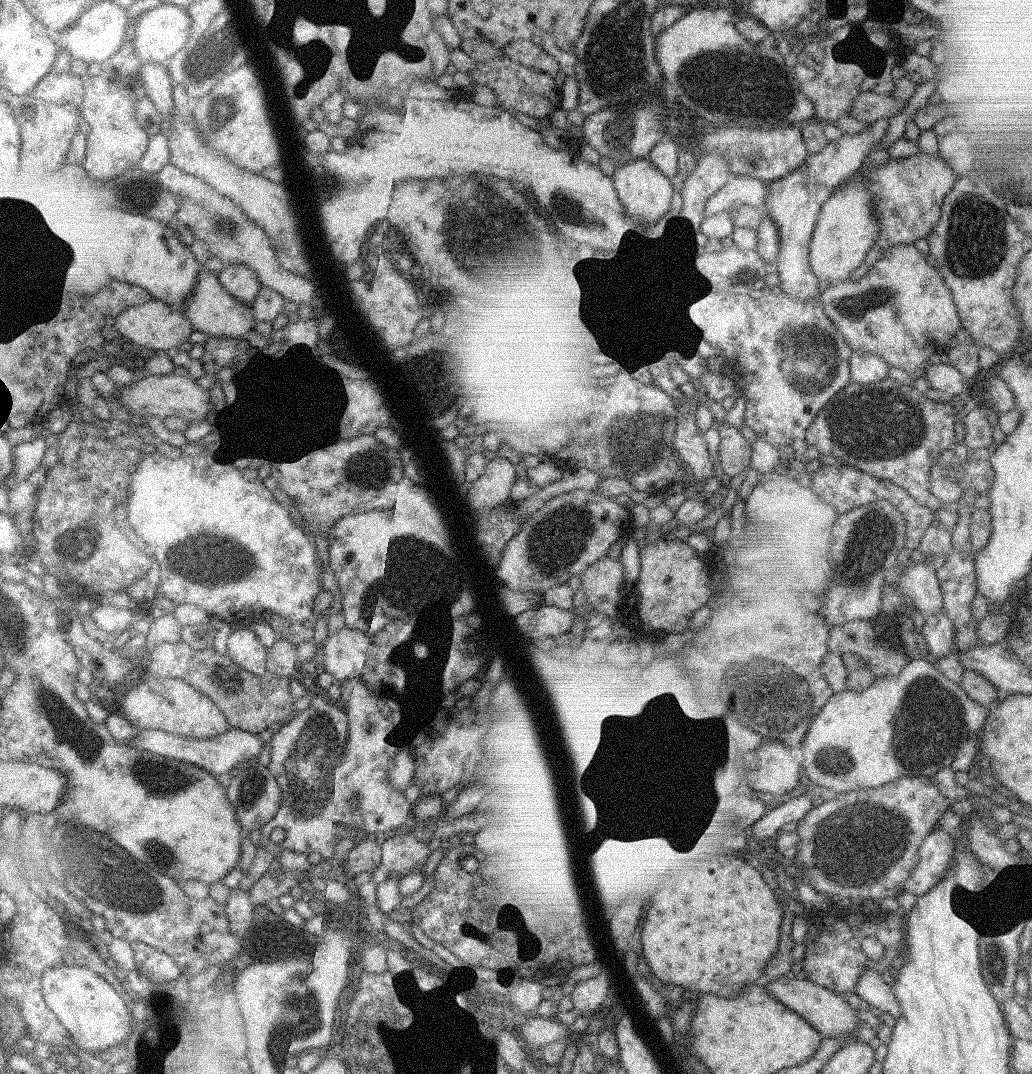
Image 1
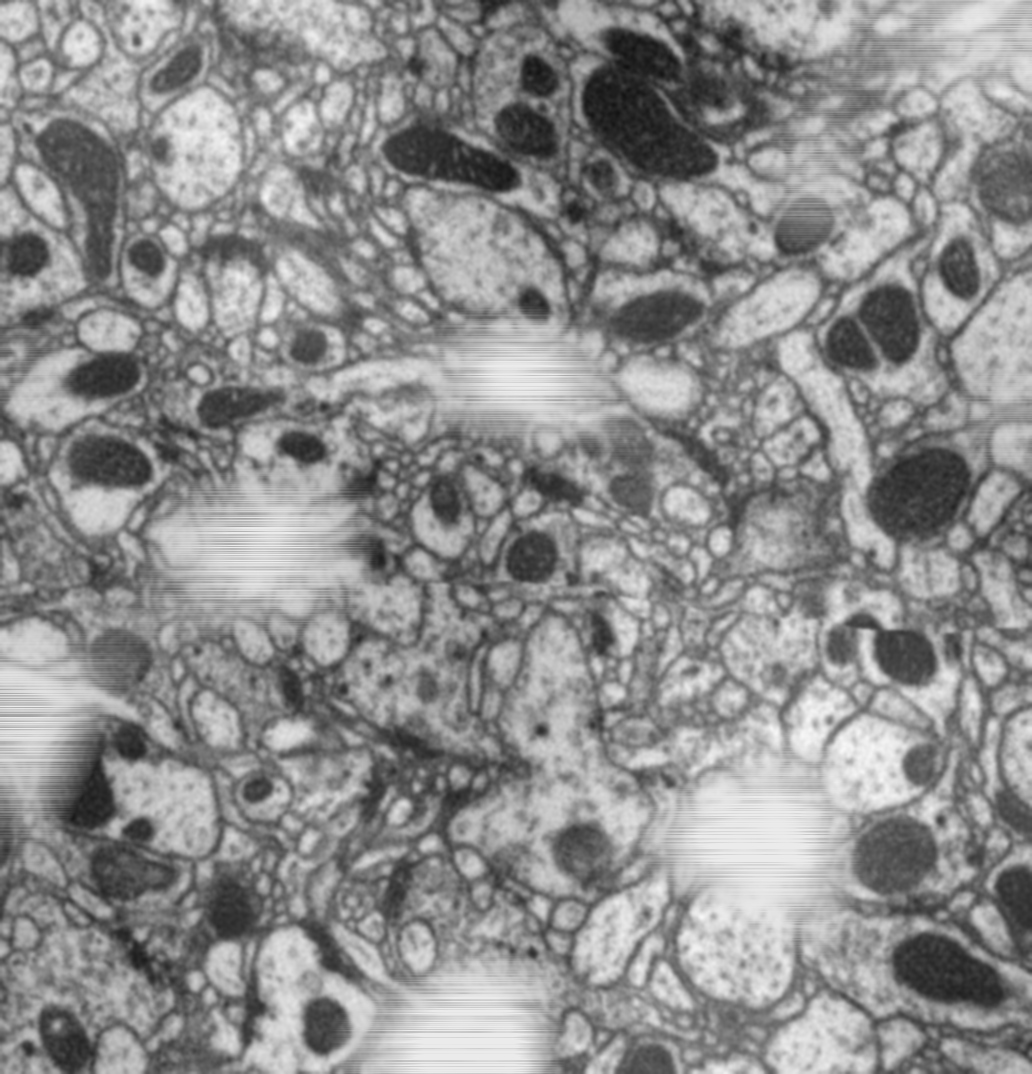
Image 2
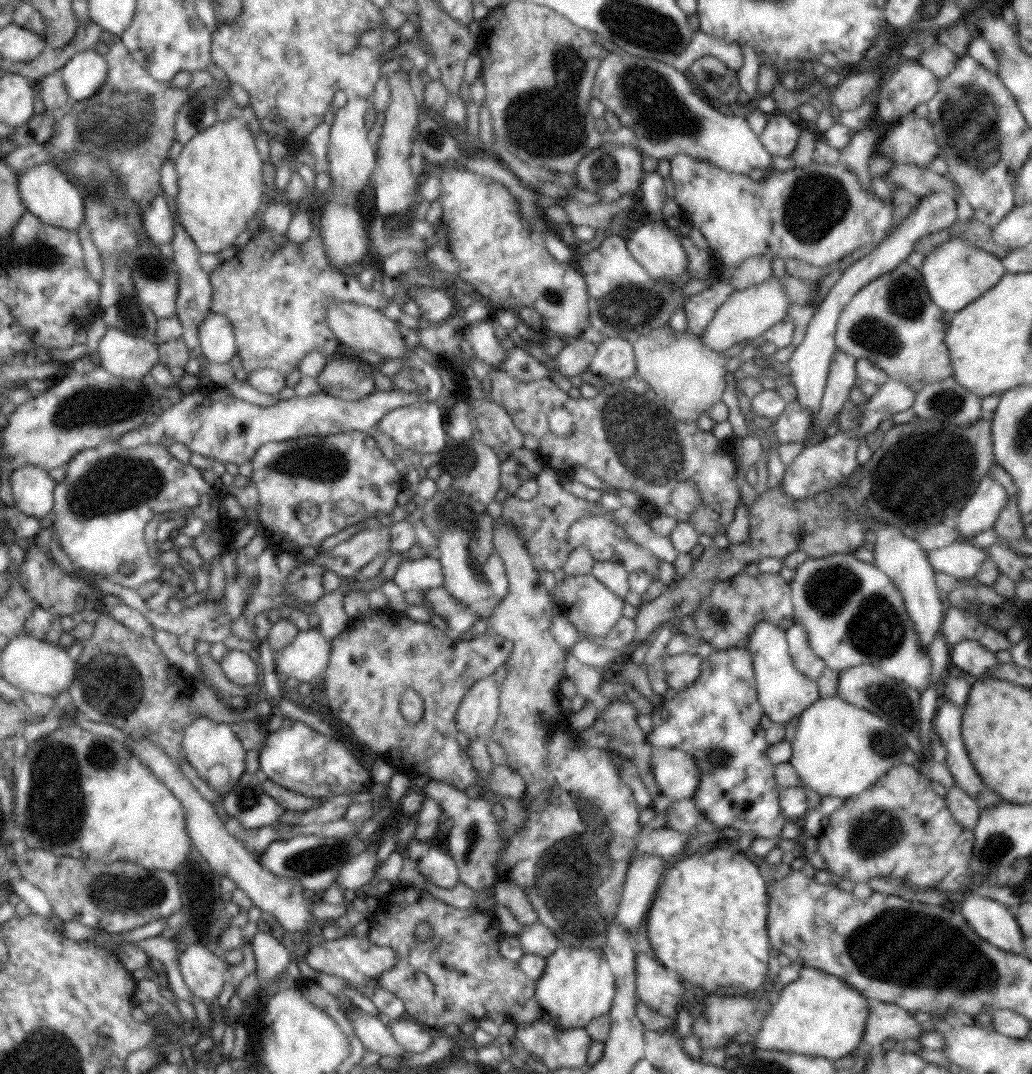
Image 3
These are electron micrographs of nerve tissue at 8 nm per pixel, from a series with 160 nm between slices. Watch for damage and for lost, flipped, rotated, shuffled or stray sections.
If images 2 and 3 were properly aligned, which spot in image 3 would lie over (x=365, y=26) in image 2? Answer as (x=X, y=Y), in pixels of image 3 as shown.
(x=378, y=5)

